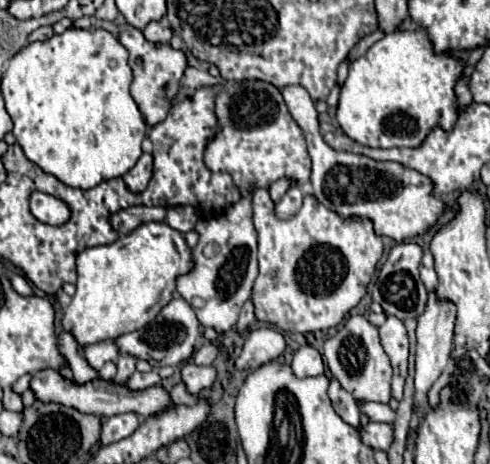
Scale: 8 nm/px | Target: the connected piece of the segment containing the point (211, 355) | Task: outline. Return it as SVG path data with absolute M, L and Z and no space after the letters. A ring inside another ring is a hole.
M209 343L209 345L203 345L203 347L199 347L199 349L195 351L195 355L193 355L193 361L195 361L197 365L211 365L211 363L215 361L217 353L219 353L217 345Z

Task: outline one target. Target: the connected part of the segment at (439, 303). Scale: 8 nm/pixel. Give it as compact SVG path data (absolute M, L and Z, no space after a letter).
M429 291L427 307L419 315L419 323L417 323L417 349L415 349L415 401L419 401L421 409L427 409L429 387L445 371L445 367L451 363L455 319L457 319L455 303L451 303L449 299L441 299L437 295L437 291Z

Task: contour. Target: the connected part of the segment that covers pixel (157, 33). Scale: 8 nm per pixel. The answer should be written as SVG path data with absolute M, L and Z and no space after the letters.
M153 21L153 23L149 23L149 25L143 29L143 35L145 35L149 41L153 41L153 43L169 43L169 39L171 39L171 29L169 29L169 27L163 27L163 25L157 23L157 21Z

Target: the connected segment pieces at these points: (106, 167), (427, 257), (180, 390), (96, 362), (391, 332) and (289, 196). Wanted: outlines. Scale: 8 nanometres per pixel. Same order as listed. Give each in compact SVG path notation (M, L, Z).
M67 29L47 41L29 43L11 59L1 79L5 107L13 119L13 135L27 159L65 185L79 189L91 189L107 179L123 177L143 153L141 141L147 135L147 123L143 115L139 115L129 87L129 53L119 39L105 29Z
M429 251L423 255L423 261L421 261L419 271L421 271L421 279L423 279L425 287L427 289L435 289L437 283L439 283L439 279L437 279L437 273L433 269L433 255Z
M179 383L171 389L171 397L177 405L195 405L197 403L197 397L191 395L183 383Z
M111 341L107 343L97 343L95 347L86 347L83 352L83 357L89 361L91 367L95 369L101 369L105 361L117 361L119 357L119 347Z
M389 315L387 321L379 327L383 349L391 359L393 365L393 383L391 383L391 395L401 401L403 387L407 379L407 367L409 367L409 337L407 329L401 319Z
M293 185L275 205L275 213L279 219L289 219L299 211L301 205L303 205L303 193L297 185Z

